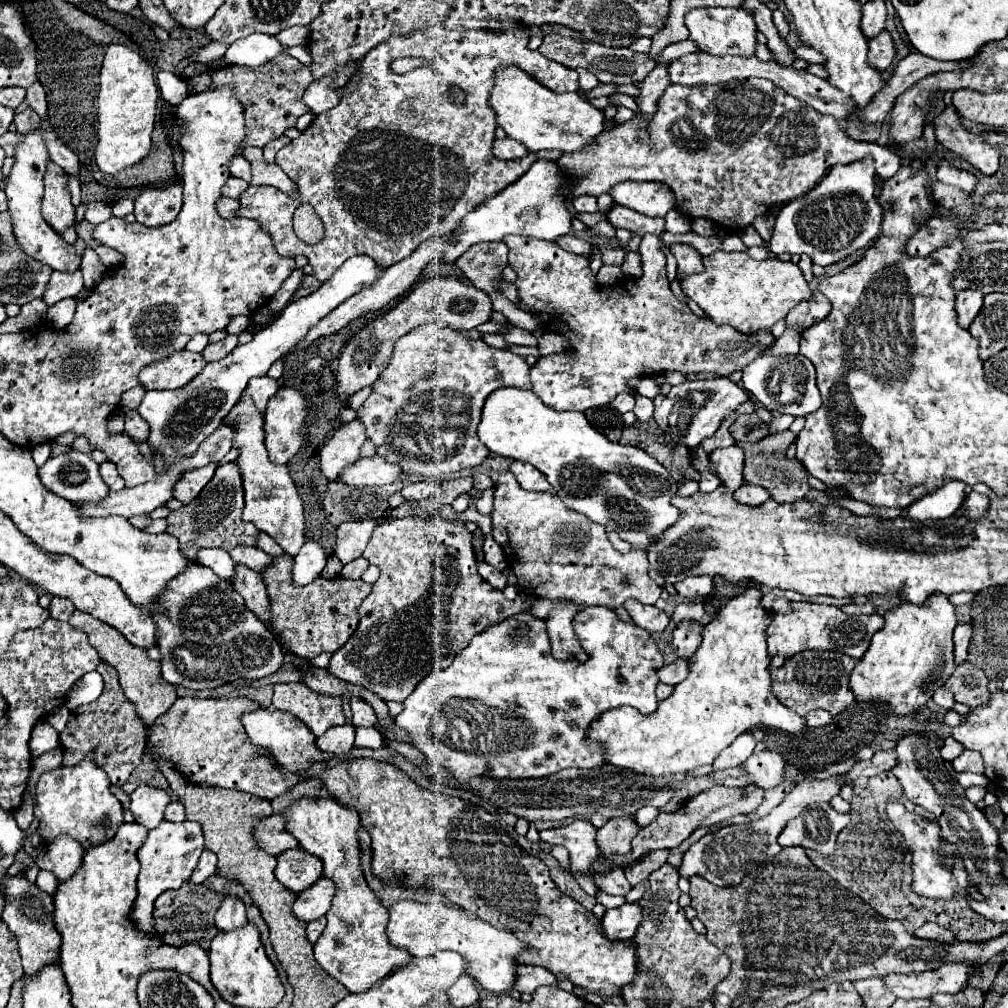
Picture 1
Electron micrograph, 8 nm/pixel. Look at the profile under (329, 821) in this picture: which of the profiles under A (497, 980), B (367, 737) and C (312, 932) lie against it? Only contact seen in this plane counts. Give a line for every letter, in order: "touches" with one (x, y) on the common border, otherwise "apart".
A: touches (389, 939)
B: apart
C: touches (323, 930)

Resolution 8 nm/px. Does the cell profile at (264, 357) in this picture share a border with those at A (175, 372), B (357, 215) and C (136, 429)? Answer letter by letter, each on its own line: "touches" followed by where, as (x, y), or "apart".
A: touches (181, 387)
B: touches (354, 256)
C: touches (147, 423)

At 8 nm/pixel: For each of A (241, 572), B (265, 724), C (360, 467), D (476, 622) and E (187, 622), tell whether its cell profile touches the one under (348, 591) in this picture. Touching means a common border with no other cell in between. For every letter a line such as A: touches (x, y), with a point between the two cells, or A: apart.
A: touches (267, 599)
B: apart
C: apart
D: touches (358, 621)
E: touches (279, 641)

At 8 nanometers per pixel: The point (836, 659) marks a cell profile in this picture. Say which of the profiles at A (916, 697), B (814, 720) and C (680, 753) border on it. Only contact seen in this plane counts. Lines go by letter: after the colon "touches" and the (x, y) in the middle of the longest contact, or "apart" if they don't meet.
A: touches (849, 682)
B: touches (822, 708)
C: touches (780, 700)

